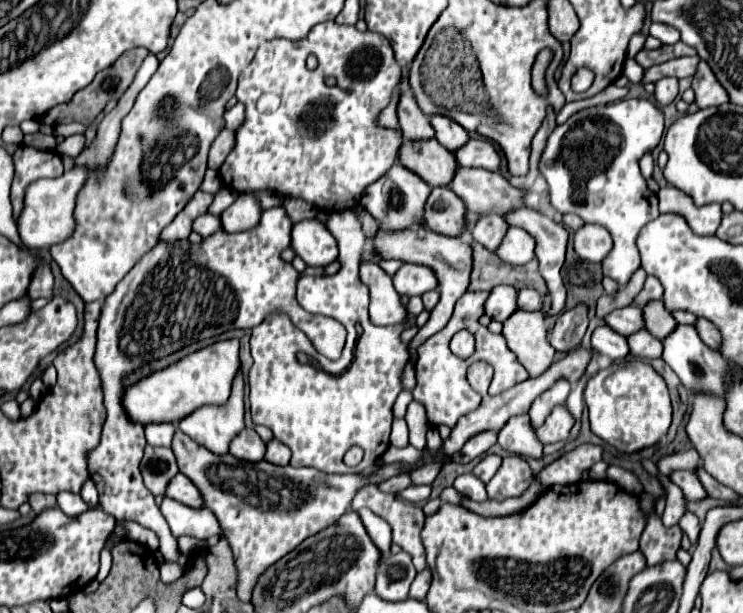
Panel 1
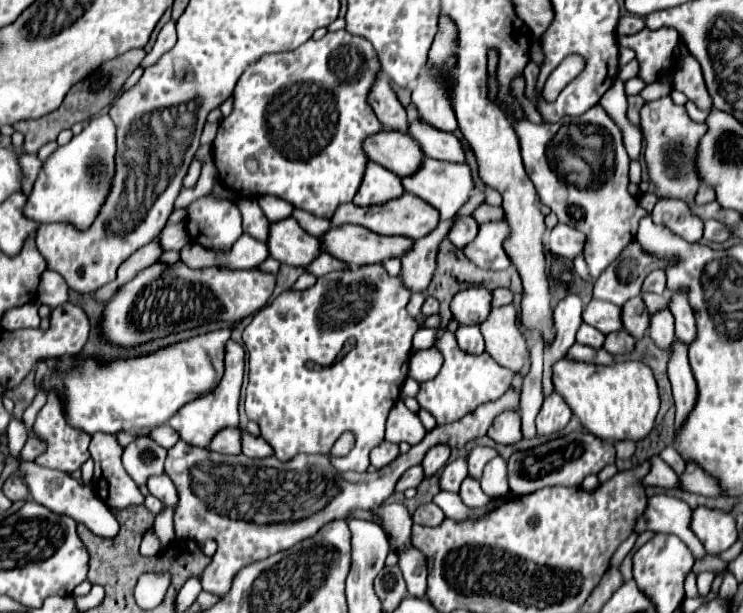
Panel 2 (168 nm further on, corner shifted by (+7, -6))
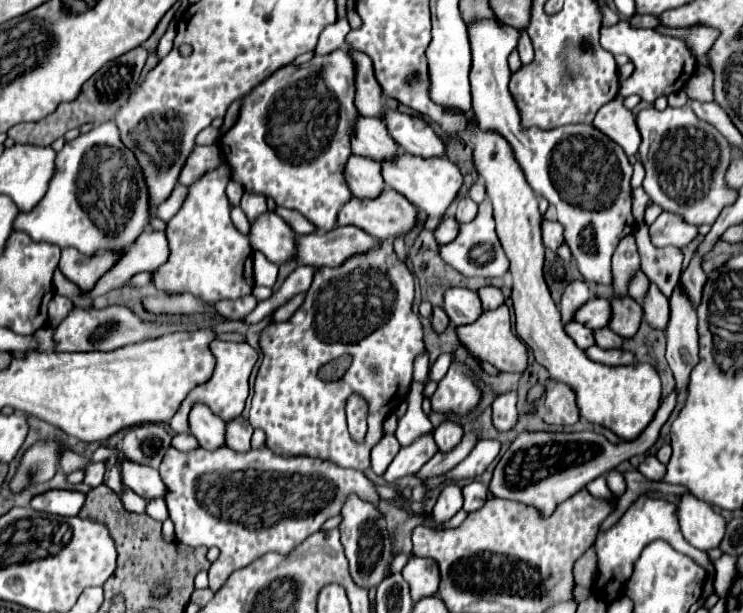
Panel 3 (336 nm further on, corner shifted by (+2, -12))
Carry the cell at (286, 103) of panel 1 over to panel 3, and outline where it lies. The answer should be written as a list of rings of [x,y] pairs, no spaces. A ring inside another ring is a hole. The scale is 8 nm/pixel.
[[[338,48],[324,56],[314,56],[302,66],[282,66],[250,94],[244,96],[236,124],[220,138],[220,150],[230,168],[232,180],[242,184],[246,192],[272,198],[282,208],[302,212],[318,230],[336,228],[340,208],[352,198],[346,182],[346,162],[352,156],[350,136],[360,116],[354,106],[356,96],[356,64],[346,48]]]

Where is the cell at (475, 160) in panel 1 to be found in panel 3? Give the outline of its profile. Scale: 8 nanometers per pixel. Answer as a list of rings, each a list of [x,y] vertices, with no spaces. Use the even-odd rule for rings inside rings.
[[[386,110],[384,122],[388,126],[390,136],[400,144],[400,148],[408,154],[422,158],[444,158],[446,144],[444,140],[432,132],[432,128],[420,118],[394,110]]]

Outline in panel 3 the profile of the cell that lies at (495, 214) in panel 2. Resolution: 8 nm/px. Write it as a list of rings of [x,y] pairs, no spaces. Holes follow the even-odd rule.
[[[466,196],[466,198],[462,198],[462,200],[458,202],[456,220],[458,220],[460,224],[464,224],[464,222],[472,222],[472,220],[476,218],[476,214],[478,214],[478,204],[476,204],[470,196]]]

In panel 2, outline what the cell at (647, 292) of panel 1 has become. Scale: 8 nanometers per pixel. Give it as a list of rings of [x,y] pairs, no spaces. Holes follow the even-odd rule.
[[[653,270],[643,284],[643,290],[647,292],[655,292],[655,294],[663,294],[667,288],[667,276],[663,274],[663,270]]]

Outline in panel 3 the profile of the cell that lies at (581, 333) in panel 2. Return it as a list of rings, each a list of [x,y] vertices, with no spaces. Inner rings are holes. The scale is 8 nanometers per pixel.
[[[572,322],[572,324],[566,324],[564,328],[566,328],[566,334],[576,342],[576,346],[578,346],[578,348],[586,350],[586,348],[590,348],[590,346],[594,346],[594,344],[596,344],[592,330],[584,328],[582,324]]]

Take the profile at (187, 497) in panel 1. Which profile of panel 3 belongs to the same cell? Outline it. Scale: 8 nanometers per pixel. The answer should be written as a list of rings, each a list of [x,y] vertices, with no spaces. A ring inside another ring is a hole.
[[[124,460],[120,472],[122,472],[122,482],[136,494],[140,494],[148,500],[166,498],[168,488],[164,488],[166,484],[162,482],[158,470],[144,468],[140,464],[128,464],[128,460]]]

